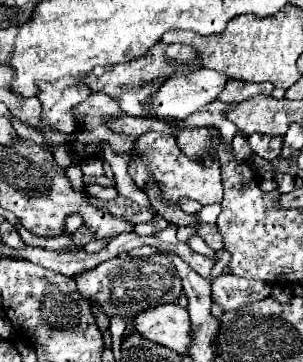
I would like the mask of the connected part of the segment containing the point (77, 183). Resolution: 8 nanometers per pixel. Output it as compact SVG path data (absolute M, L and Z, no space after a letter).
M70 165L68 168L65 169L65 174L72 182L74 190L82 190L82 185L84 185L82 181L83 173L79 166Z

